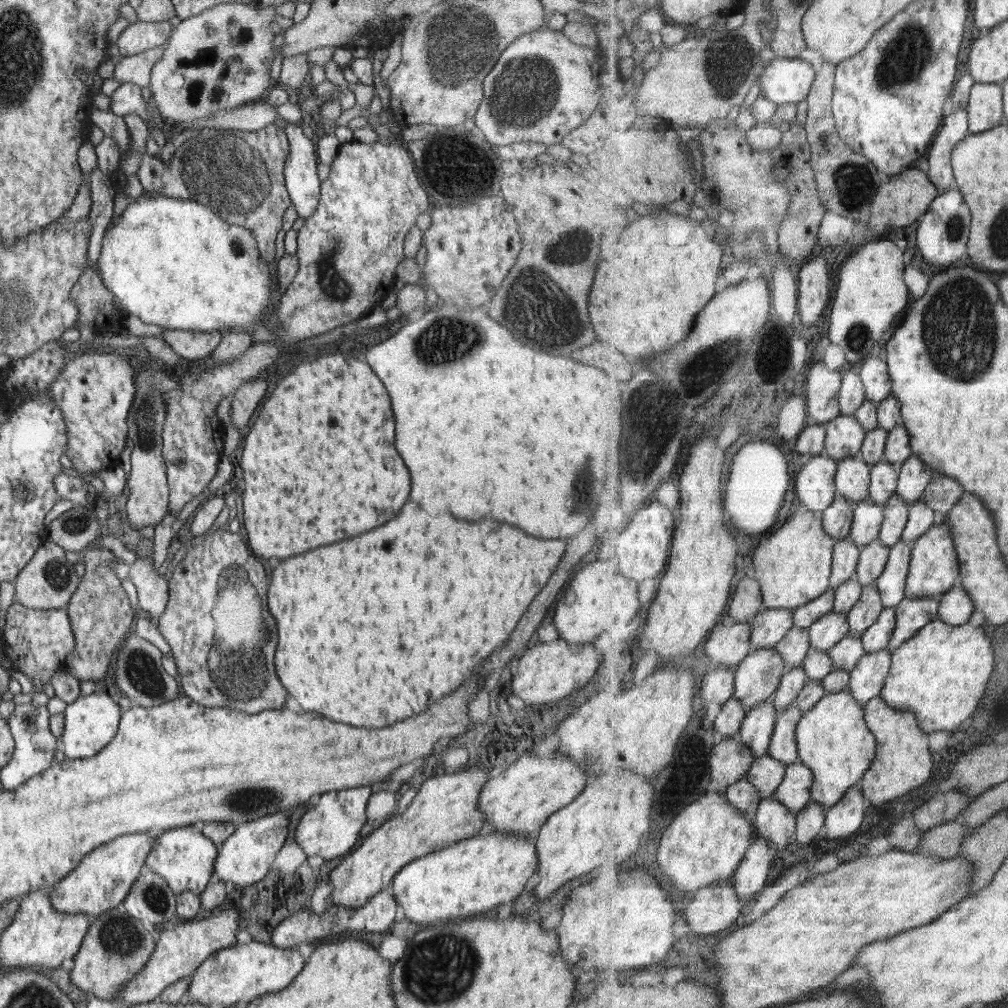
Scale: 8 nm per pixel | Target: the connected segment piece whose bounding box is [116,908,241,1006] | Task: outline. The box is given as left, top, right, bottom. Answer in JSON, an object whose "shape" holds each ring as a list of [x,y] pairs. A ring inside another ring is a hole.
{"shape":[[[228,908],[216,914],[210,912],[208,917],[167,925],[158,936],[158,942],[155,942],[156,948],[148,962],[144,964],[144,968],[132,978],[131,982],[124,984],[124,989],[116,999],[127,1001],[131,1006],[159,1000],[160,994],[167,986],[191,976],[212,953],[237,943],[236,932],[240,929],[238,925],[240,918],[238,908]]]}

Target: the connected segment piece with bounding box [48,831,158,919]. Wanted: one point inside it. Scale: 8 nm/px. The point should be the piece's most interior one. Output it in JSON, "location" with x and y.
{"location":[105,876]}

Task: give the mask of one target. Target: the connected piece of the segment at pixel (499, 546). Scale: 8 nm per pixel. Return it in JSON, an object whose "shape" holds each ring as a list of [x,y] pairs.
{"shape":[[[406,502],[402,510],[398,512],[398,516],[386,522],[384,526],[344,542],[334,542],[332,546],[322,546],[320,554],[318,550],[310,550],[308,554],[286,558],[274,568],[272,580],[268,586],[268,606],[278,624],[278,650],[276,650],[278,678],[282,686],[300,702],[304,710],[320,712],[336,722],[346,722],[352,726],[382,728],[392,722],[404,720],[412,714],[418,714],[428,706],[428,702],[436,702],[444,694],[450,694],[452,690],[456,690],[464,682],[464,678],[472,672],[472,668],[484,660],[484,656],[490,656],[498,646],[504,644],[504,640],[508,640],[510,632],[516,628],[518,620],[526,612],[532,598],[548,582],[552,570],[556,568],[560,560],[560,552],[564,554],[564,548],[566,544],[560,538],[558,540],[532,538],[524,534],[522,530],[516,530],[516,526],[508,526],[508,524],[498,524],[496,530],[484,530],[484,526],[456,520],[446,514],[440,516],[438,520],[438,516],[436,518],[430,516],[416,502]]]}

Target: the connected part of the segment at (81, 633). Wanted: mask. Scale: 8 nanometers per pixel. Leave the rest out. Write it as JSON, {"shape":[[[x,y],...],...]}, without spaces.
{"shape":[[[89,548],[83,554],[69,556],[73,560],[83,556],[86,574],[79,580],[79,586],[66,608],[75,646],[74,651],[67,655],[65,669],[81,681],[100,683],[108,674],[112,655],[130,632],[134,613],[121,581],[113,572],[116,557],[110,550]]]}

